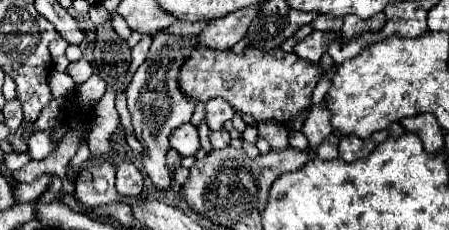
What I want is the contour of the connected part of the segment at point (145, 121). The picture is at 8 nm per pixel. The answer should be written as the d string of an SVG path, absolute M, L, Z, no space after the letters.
M159 31L153 35L153 43L149 49L149 55L145 63L135 71L129 87L127 87L127 105L129 113L133 117L133 127L135 127L135 137L143 143L145 147L145 171L153 179L157 189L167 189L169 187L169 167L165 163L165 153L169 151L169 133L173 127L179 127L181 123L187 123L193 115L195 101L187 101L183 93L179 93L179 85L175 85L179 77L179 69L183 67L183 45L185 37L183 35L173 35L167 31Z

